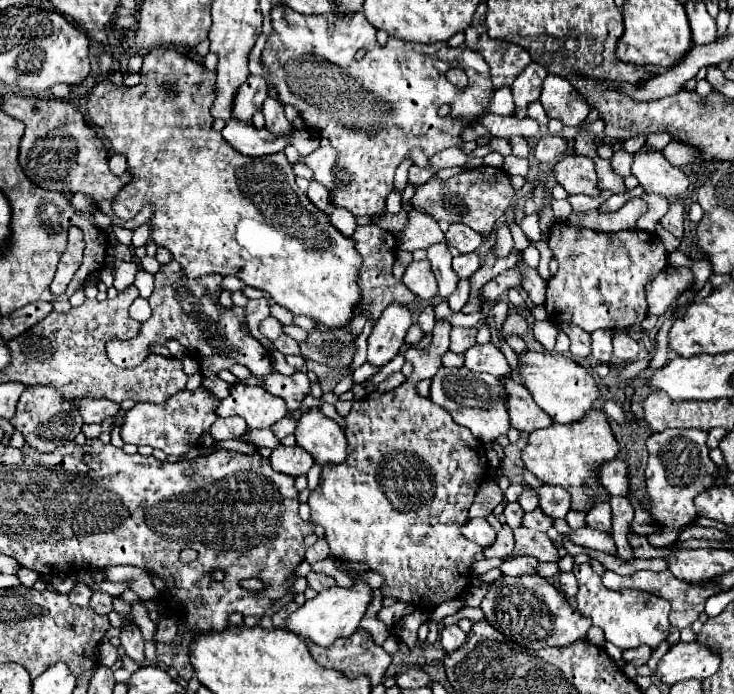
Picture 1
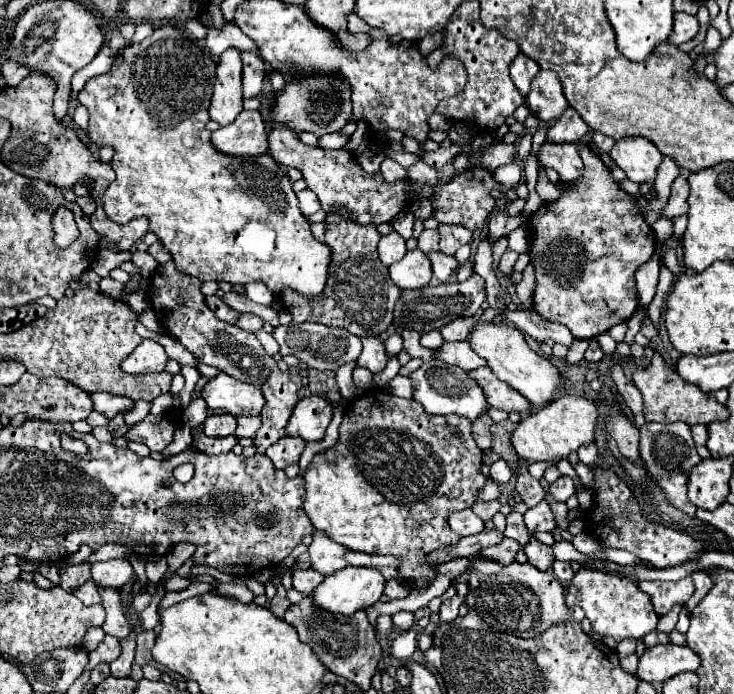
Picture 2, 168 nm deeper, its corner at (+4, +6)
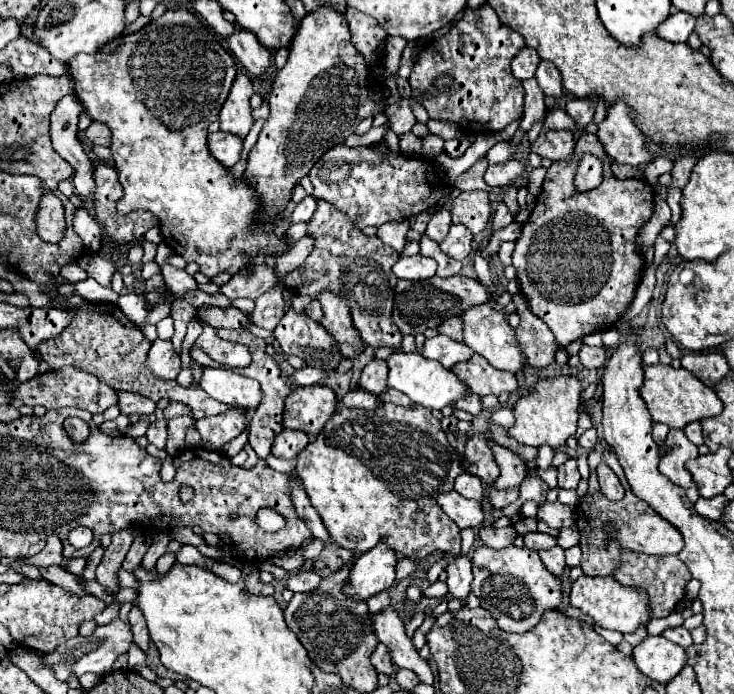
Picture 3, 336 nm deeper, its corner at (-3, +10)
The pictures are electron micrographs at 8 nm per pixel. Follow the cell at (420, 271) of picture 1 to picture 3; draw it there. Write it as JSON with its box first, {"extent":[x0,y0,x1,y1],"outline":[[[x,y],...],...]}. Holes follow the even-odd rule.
{"extent":[392,255,436,281],"outline":[[[400,255],[400,259],[392,267],[392,273],[400,279],[410,279],[410,281],[430,279],[436,275],[436,261],[424,255],[412,255],[412,257]]]}

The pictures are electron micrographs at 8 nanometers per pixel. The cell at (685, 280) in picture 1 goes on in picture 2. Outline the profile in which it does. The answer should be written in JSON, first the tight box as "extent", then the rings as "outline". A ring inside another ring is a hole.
{"extent":[635,254,661,307],"outline":[[[655,254],[647,263],[643,263],[635,277],[637,277],[637,289],[639,289],[639,303],[647,307],[655,296],[657,281],[659,281],[659,272],[661,269],[661,258]]]}

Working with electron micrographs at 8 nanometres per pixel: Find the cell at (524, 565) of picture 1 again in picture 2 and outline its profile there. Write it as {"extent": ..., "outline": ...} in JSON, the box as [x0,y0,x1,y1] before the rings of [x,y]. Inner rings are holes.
{"extent":[481,537,521,565],"outline":[[[503,537],[503,541],[501,541],[501,543],[487,547],[487,549],[485,549],[481,555],[485,555],[485,557],[491,557],[491,559],[495,559],[497,563],[503,563],[503,565],[507,565],[507,563],[513,563],[513,559],[515,559],[515,553],[517,553],[519,549],[521,549],[521,545],[519,545],[517,541]]]}

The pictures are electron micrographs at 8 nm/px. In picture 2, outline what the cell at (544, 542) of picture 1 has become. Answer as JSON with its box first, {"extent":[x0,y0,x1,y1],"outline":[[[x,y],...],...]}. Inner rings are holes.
{"extent":[525,539,555,571],"outline":[[[533,539],[529,541],[529,545],[525,545],[525,553],[527,553],[527,559],[533,567],[537,567],[539,571],[547,571],[553,567],[553,561],[555,561],[555,555],[551,551],[549,545],[543,545],[541,541]]]}

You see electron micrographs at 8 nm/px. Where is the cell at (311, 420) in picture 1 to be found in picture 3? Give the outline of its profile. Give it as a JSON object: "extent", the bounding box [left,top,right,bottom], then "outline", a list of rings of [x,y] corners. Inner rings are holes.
{"extent":[284,385,336,437],"outline":[[[322,385],[296,387],[284,407],[284,427],[316,437],[336,411],[336,395]]]}

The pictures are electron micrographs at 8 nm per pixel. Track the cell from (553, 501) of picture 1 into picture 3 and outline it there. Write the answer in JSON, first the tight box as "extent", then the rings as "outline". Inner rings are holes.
{"extent":[558,459,580,489],"outline":[[[568,459],[558,467],[558,487],[560,489],[576,489],[580,483],[580,473],[576,467],[576,459]]]}

